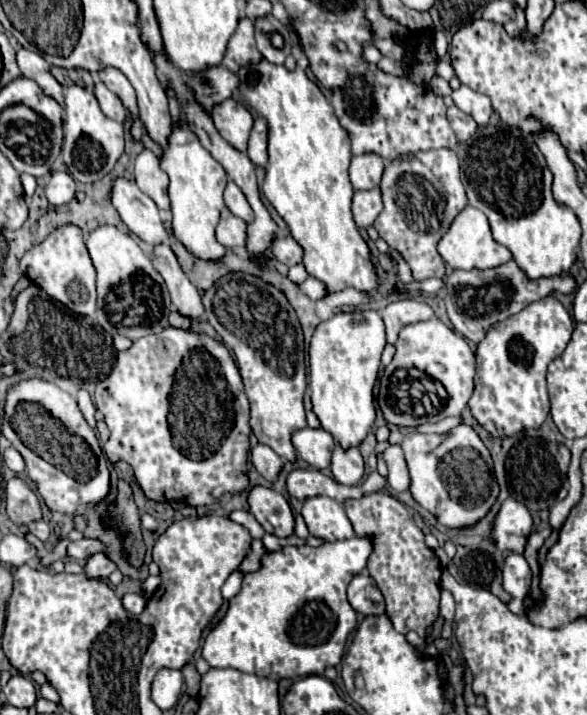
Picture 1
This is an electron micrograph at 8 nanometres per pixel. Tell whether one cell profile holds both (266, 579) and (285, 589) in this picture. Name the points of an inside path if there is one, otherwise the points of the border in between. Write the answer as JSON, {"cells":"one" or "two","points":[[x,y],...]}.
{"cells":"one","points":[[276,584]]}

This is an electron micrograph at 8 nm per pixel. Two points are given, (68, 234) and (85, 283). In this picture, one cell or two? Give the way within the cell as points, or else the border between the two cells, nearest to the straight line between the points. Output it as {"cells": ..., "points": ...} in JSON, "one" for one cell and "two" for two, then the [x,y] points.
{"cells":"one","points":[[74,259]]}

